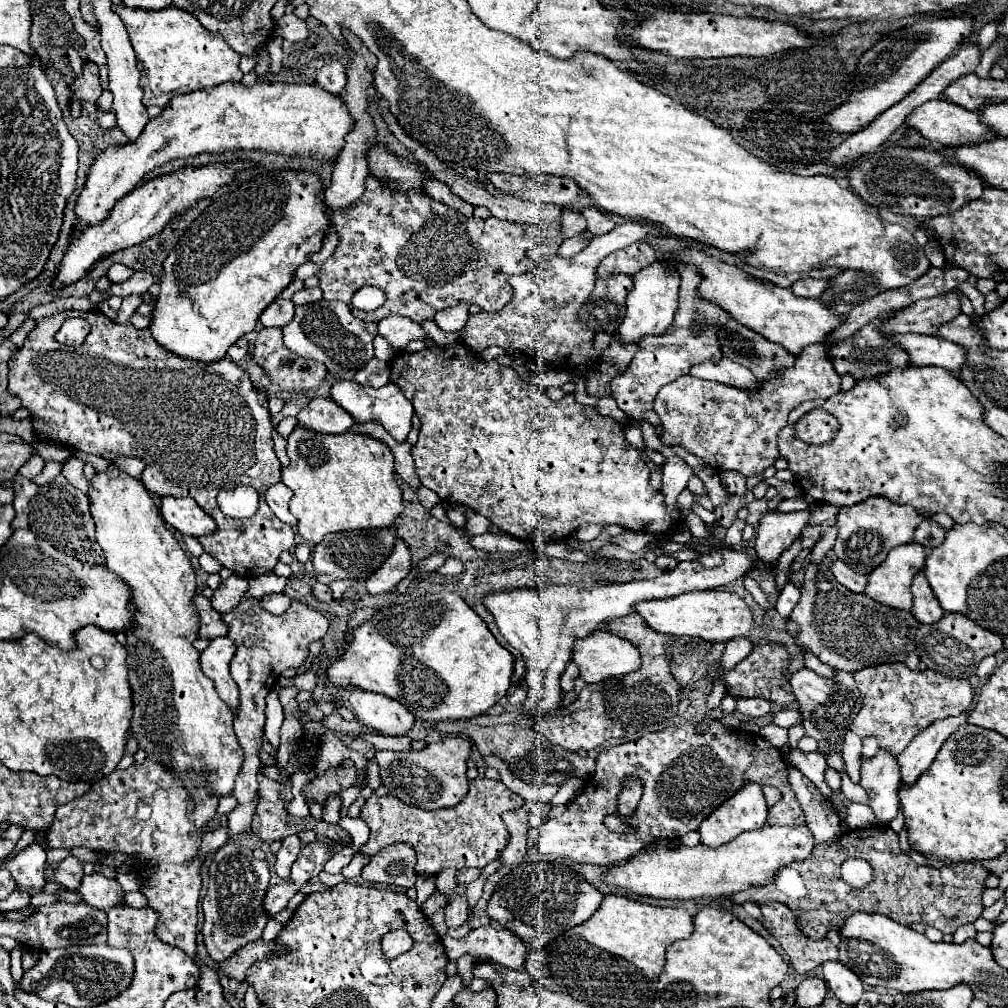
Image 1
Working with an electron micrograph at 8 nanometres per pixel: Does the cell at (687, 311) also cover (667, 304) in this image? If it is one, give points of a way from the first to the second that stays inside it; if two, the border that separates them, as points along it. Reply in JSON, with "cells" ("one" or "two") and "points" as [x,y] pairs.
{"cells":"two","points":[[638,344],[643,337],[663,335],[673,324],[678,307],[678,290],[680,287],[680,275],[675,265]]}

